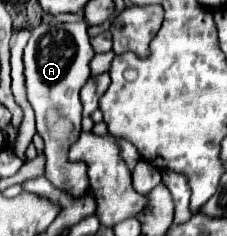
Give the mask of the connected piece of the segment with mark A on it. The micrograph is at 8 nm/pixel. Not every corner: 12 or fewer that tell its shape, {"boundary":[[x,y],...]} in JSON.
{"boundary":[[42,22],[24,48],[46,178],[82,196],[80,90],[94,50],[84,22]]}

